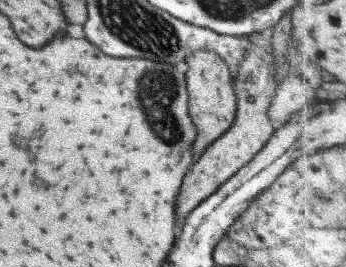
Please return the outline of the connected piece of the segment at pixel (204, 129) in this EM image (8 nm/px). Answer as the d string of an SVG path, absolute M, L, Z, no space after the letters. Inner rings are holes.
M205 47L192 52L185 61L188 66L185 75L189 95L189 114L197 127L197 136L193 141L193 154L196 161L202 152L235 122L238 104L233 76L230 74L228 64L216 52Z

